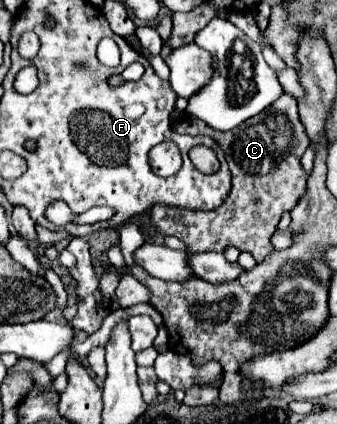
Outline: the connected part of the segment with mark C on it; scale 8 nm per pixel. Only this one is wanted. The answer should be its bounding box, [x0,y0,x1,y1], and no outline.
[149,94,310,262]

